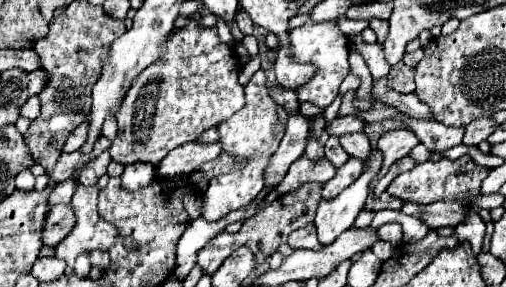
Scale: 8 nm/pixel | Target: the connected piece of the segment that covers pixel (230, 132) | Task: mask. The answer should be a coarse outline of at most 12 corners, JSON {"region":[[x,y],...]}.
{"region":[[262,69],[244,107],[216,125],[222,153],[244,159],[212,179],[202,217],[218,221],[262,191],[288,113]]}

